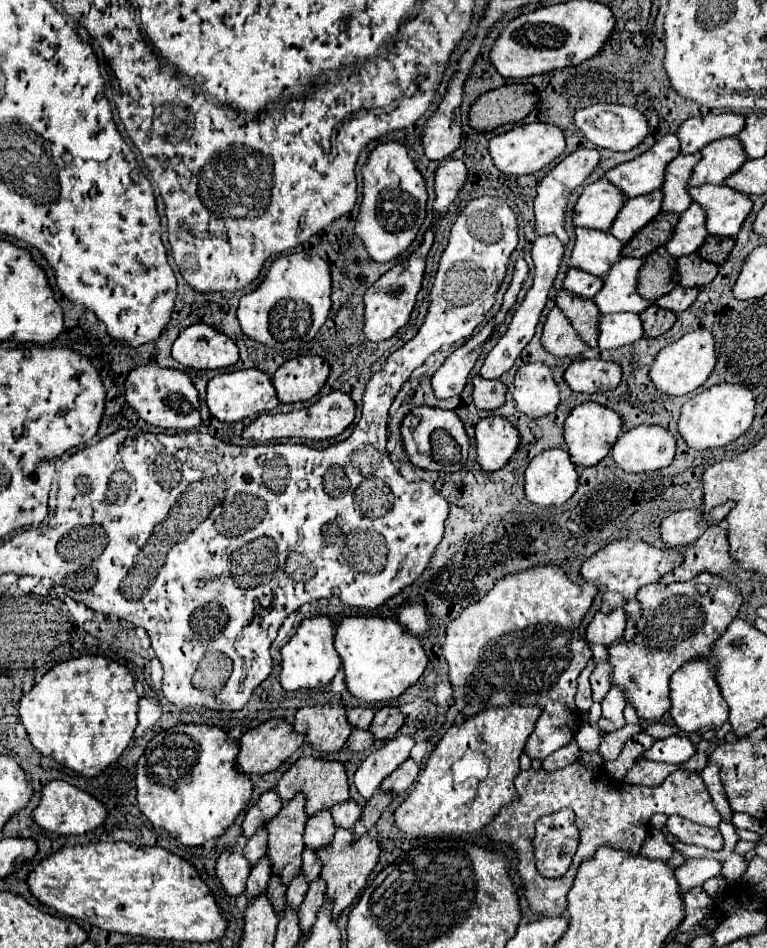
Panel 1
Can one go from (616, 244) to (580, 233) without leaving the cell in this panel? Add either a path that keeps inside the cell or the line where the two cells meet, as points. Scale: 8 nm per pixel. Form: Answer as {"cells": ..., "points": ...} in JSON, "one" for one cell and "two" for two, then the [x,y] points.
{"cells":"one","points":[[598,238]]}

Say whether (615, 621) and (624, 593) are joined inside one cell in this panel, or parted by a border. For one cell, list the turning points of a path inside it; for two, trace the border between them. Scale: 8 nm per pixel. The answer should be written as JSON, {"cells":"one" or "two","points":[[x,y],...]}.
{"cells":"two","points":[[601,611],[609,613],[613,612],[613,610],[616,610],[617,608],[622,608],[627,613],[627,625],[622,640]]}

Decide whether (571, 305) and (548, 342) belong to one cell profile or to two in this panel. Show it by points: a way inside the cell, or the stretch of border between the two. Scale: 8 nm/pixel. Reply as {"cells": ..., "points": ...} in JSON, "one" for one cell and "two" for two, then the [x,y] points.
{"cells":"two","points":[[556,305],[563,311],[563,314],[565,314],[565,316],[569,318],[571,324],[573,325],[573,328],[579,333],[579,336],[590,347]]}

